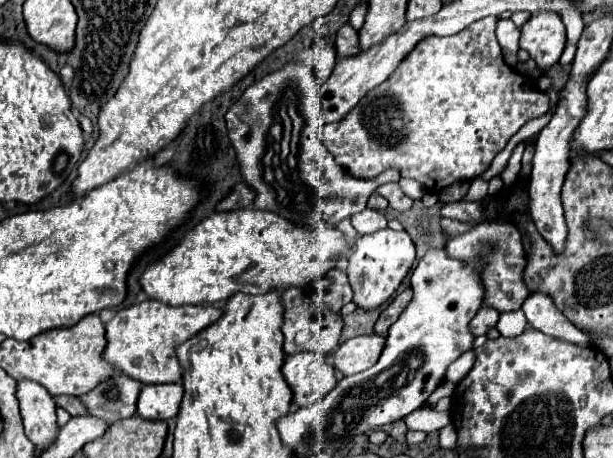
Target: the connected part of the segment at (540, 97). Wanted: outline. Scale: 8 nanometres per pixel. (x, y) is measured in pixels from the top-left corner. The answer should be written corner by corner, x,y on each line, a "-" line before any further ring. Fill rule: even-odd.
487,17
471,23
457,35
423,39
407,55
405,63
401,63
385,83
371,89
349,115
337,123
325,125
323,143
333,159
361,179
377,177
385,169
397,169
401,177
417,179
427,191
435,193
457,179
473,181
481,177
489,169
493,157
527,121
549,111
547,93
539,91
533,81
503,61
495,37
497,21
499,17

